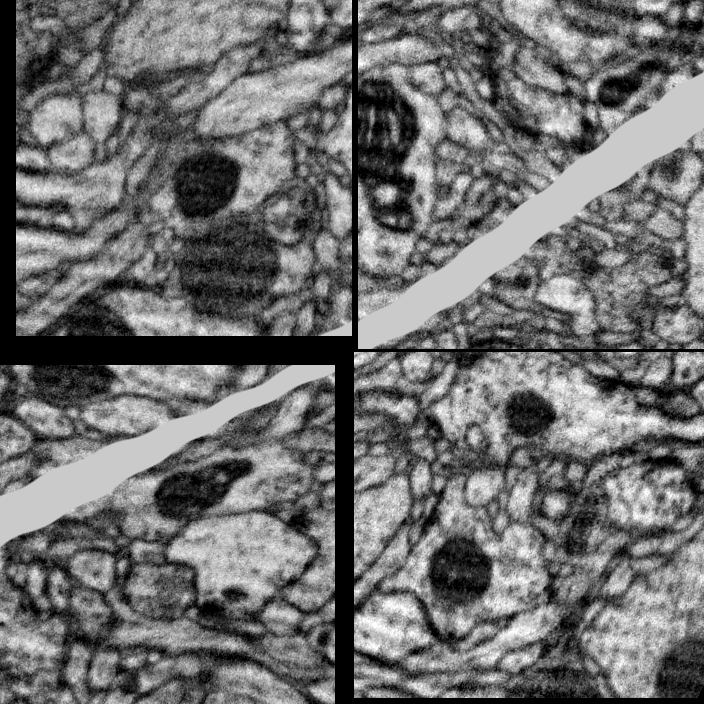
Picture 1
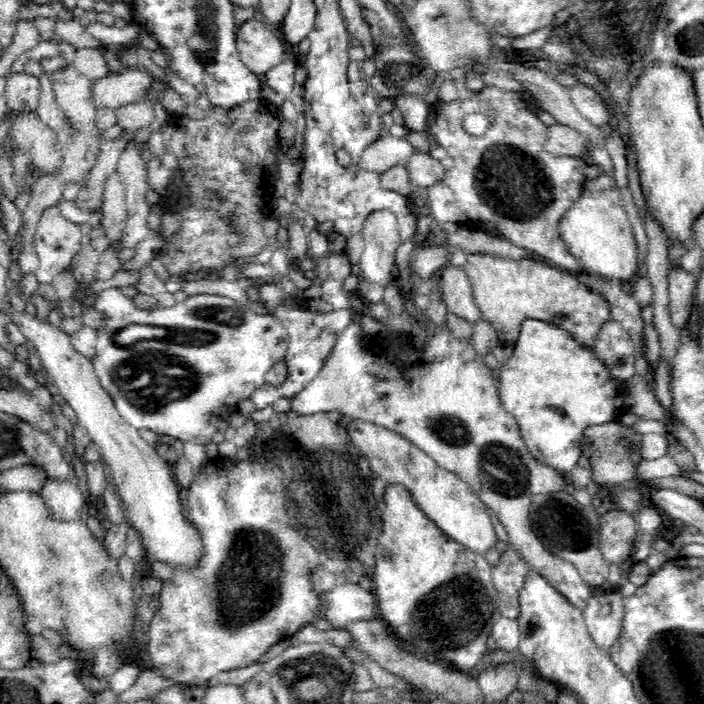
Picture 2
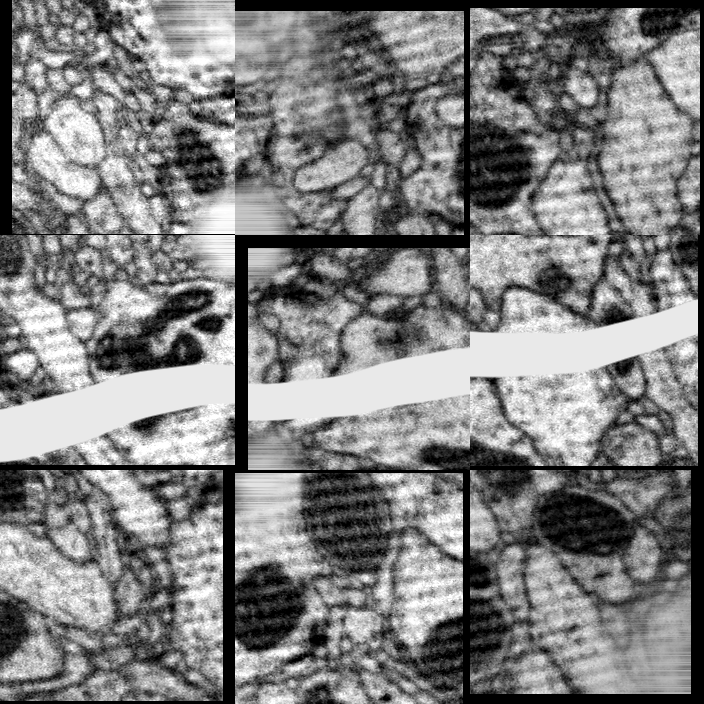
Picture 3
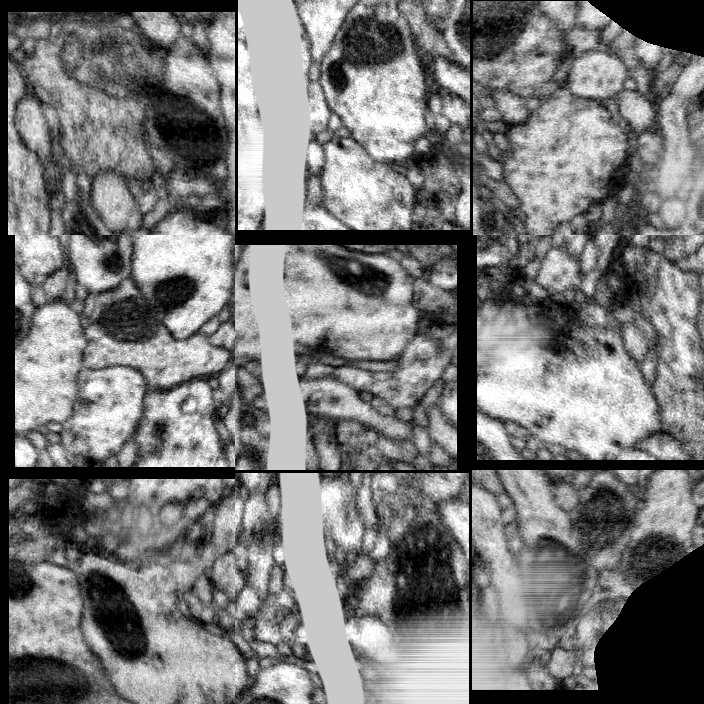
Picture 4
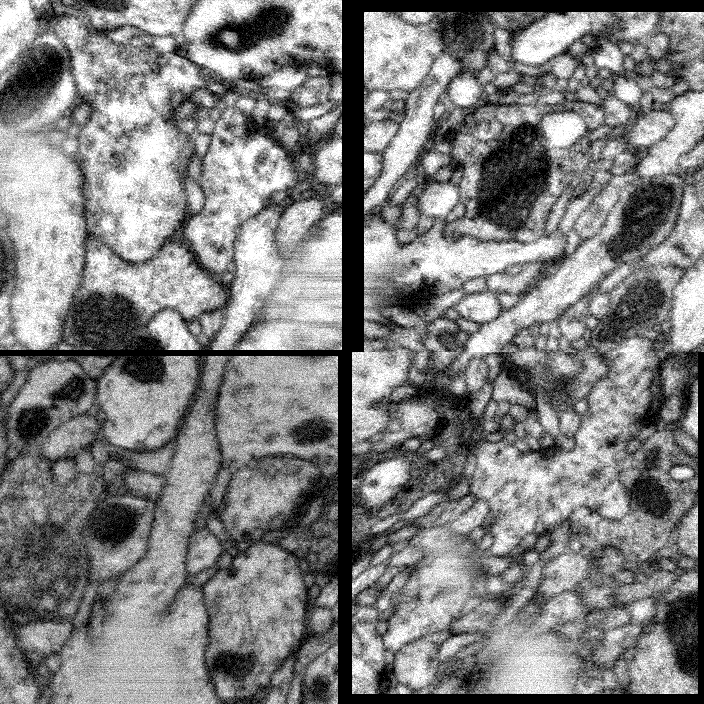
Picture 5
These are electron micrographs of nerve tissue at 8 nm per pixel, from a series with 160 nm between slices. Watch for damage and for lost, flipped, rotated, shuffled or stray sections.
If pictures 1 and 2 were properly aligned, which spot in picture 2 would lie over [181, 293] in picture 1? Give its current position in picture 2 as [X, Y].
[373, 546]

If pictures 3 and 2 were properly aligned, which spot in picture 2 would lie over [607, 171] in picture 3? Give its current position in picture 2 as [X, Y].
[638, 205]

